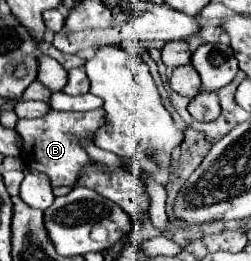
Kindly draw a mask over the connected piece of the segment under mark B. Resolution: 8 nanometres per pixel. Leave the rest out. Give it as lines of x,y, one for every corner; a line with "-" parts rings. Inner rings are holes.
50,111
48,115
40,119
20,119
16,125
16,133
22,137
22,161
24,165
46,173
50,177
52,187
74,187
78,183
78,177
82,175
82,169
86,165
96,165
96,161
90,159
86,153
82,139
94,139
94,133
100,129
100,125
106,123
106,115
100,111
88,111
88,113
60,113

